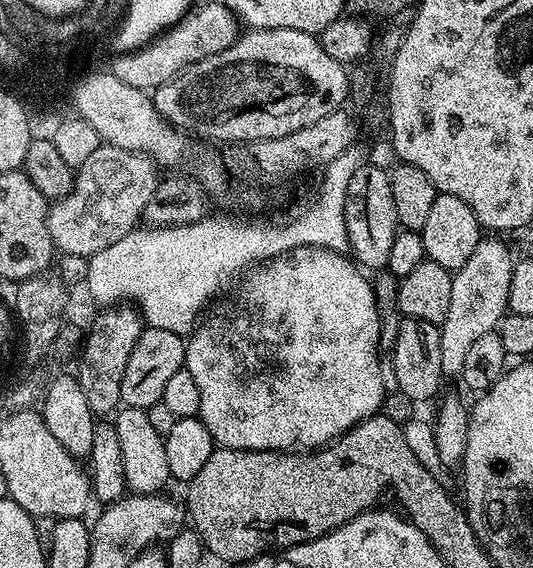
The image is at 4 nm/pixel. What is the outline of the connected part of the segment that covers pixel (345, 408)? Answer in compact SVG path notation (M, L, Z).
M308 244L248 269L236 285L237 293L230 298L229 305L222 312L215 313L210 320L202 319L196 325L197 333L188 337L185 345L184 367L199 386L199 419L207 426L207 430L211 430L214 445L252 452L316 450L333 443L359 422L382 411L387 389L381 377L381 356L377 353L377 347L381 344L381 312L377 309L379 301L373 293L370 277L364 275L368 276L348 255Z

